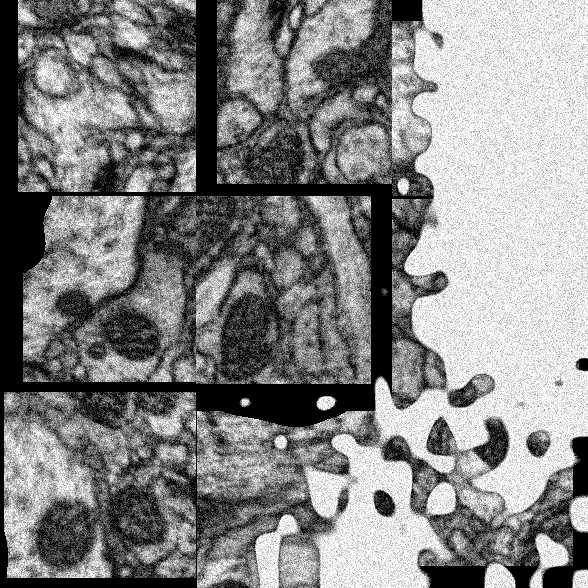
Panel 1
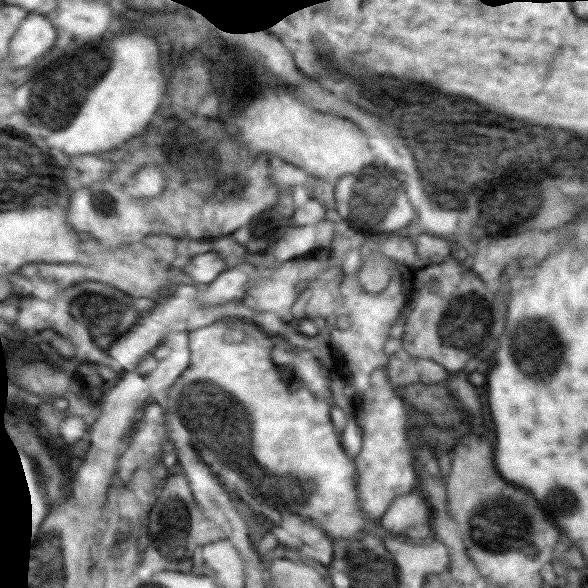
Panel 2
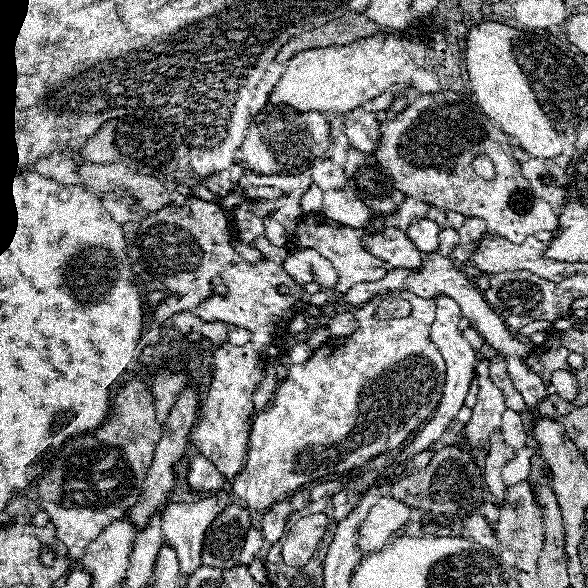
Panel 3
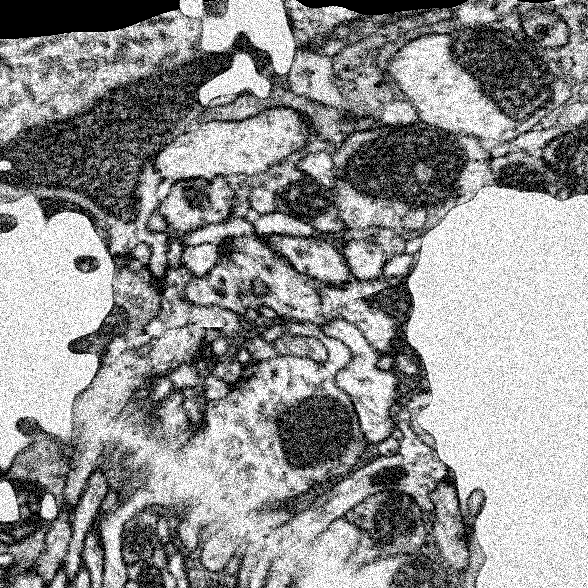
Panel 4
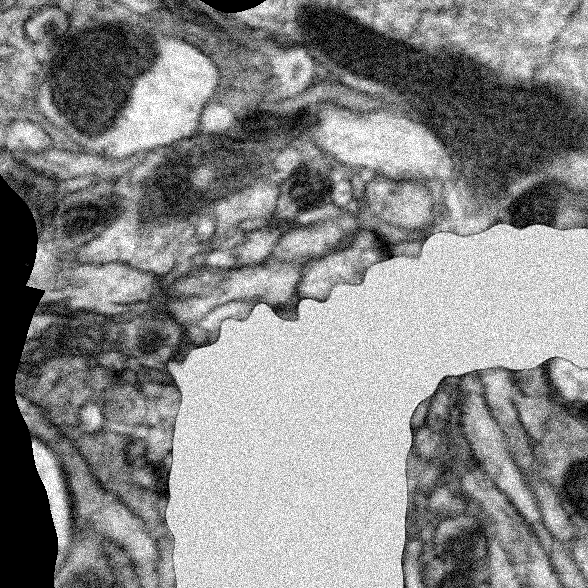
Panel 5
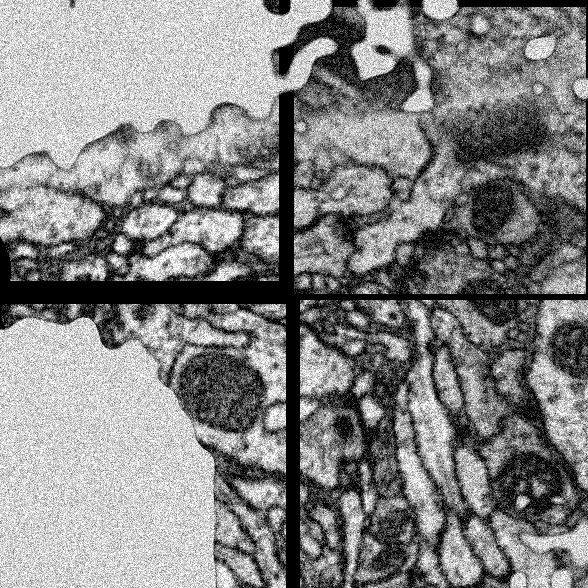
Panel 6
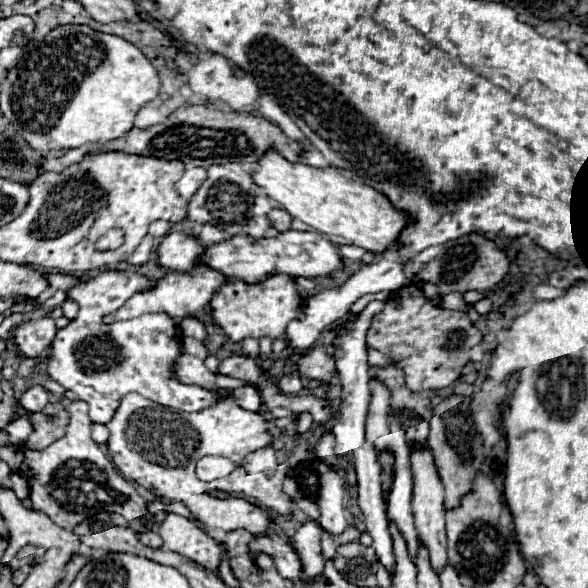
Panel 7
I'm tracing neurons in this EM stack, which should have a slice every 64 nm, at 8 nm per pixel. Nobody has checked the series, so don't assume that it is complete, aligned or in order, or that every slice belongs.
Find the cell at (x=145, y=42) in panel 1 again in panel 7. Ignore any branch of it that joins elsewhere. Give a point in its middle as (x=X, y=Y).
(x=208, y=235)

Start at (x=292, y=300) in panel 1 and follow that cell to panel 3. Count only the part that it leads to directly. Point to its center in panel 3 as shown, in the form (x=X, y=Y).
(x=517, y=470)

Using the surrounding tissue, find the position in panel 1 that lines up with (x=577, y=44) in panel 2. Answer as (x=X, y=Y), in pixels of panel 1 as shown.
(x=409, y=47)

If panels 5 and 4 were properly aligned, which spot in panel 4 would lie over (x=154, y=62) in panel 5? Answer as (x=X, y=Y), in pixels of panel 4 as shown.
(x=450, y=57)

